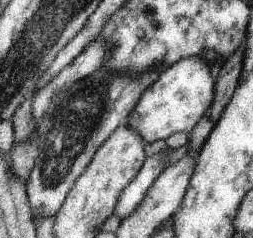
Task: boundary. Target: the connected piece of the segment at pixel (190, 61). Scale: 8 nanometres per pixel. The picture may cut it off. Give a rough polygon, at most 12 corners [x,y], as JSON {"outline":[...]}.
{"outline":[[185,57],[127,126],[145,144],[190,134],[215,99],[211,64]]}

